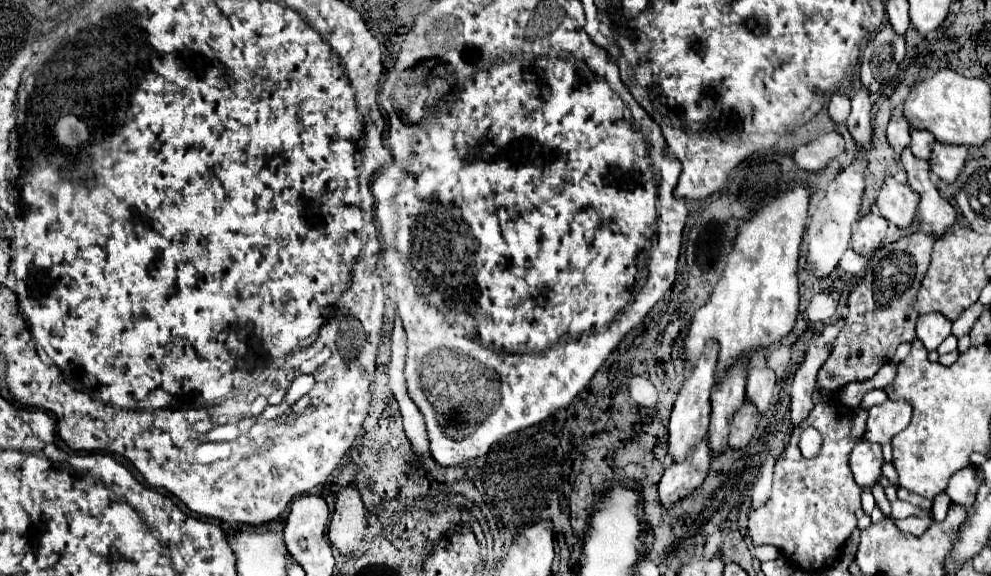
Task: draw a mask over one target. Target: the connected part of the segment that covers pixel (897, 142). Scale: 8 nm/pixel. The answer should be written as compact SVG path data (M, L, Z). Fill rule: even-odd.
M898 105L894 109L894 115L888 123L888 129L886 129L886 135L888 135L888 143L892 145L892 149L900 155L904 147L910 145L910 125L906 121L906 117L902 115L902 105Z

